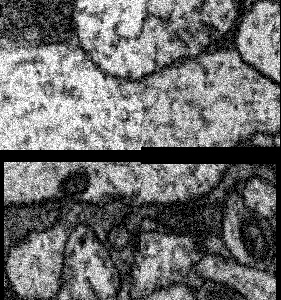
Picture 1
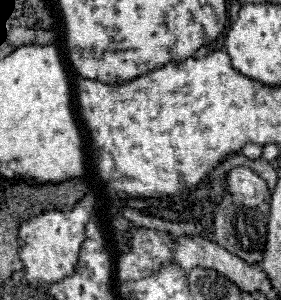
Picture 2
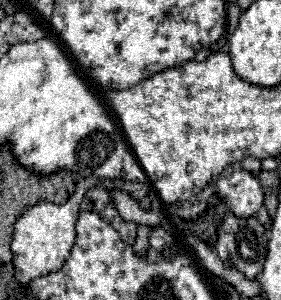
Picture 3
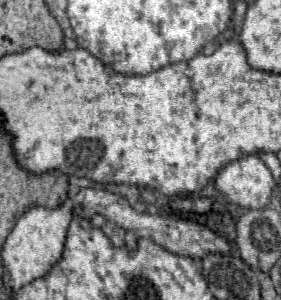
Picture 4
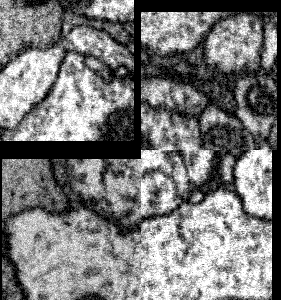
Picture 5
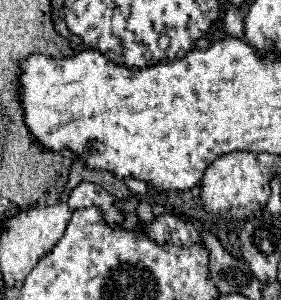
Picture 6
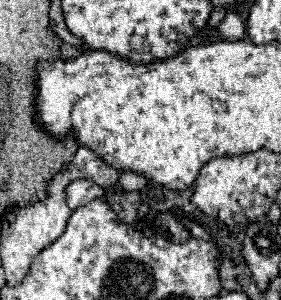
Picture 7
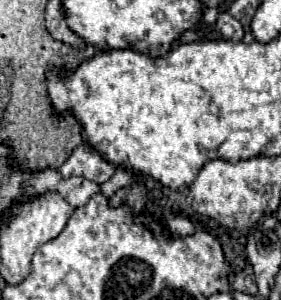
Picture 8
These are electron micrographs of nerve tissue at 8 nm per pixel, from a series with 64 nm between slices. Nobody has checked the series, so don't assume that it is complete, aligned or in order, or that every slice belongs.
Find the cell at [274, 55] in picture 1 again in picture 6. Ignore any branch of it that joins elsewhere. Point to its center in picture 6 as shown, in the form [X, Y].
[280, 20]

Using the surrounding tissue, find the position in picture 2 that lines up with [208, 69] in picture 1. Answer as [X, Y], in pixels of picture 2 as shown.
[196, 75]

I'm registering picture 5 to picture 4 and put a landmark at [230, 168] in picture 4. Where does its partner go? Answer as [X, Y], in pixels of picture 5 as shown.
[225, 30]

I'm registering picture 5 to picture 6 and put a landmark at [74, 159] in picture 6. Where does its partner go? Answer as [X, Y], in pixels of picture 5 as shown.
[67, 0]

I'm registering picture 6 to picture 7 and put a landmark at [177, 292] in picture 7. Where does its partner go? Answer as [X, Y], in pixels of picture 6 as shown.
[177, 292]

